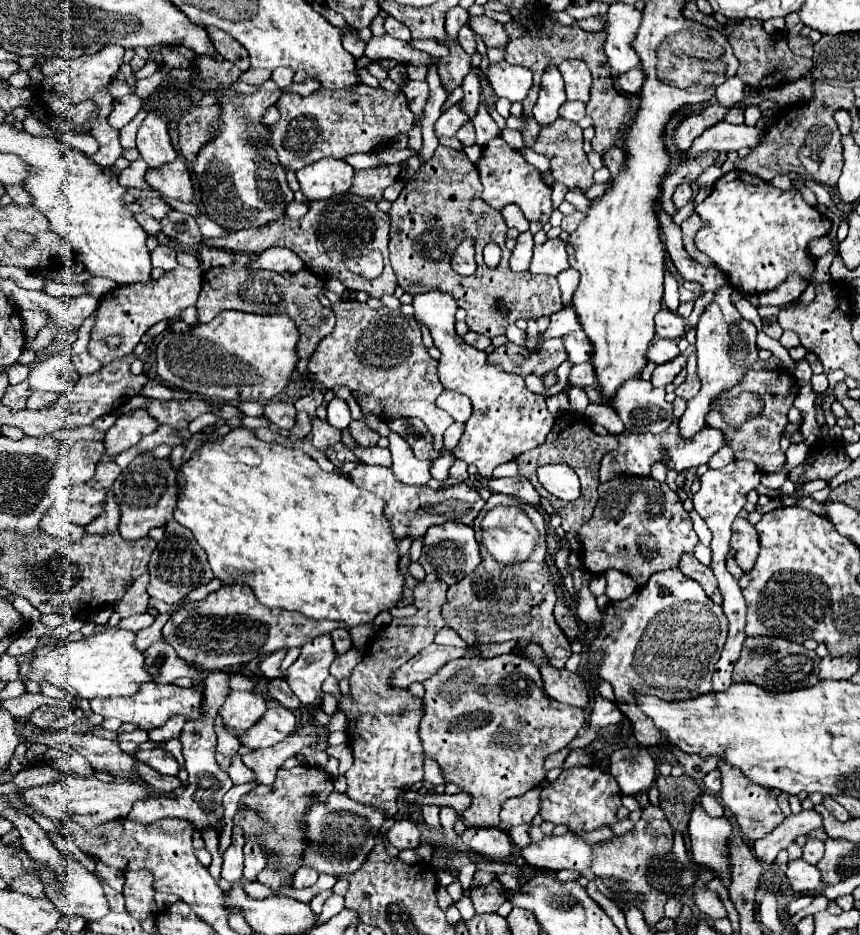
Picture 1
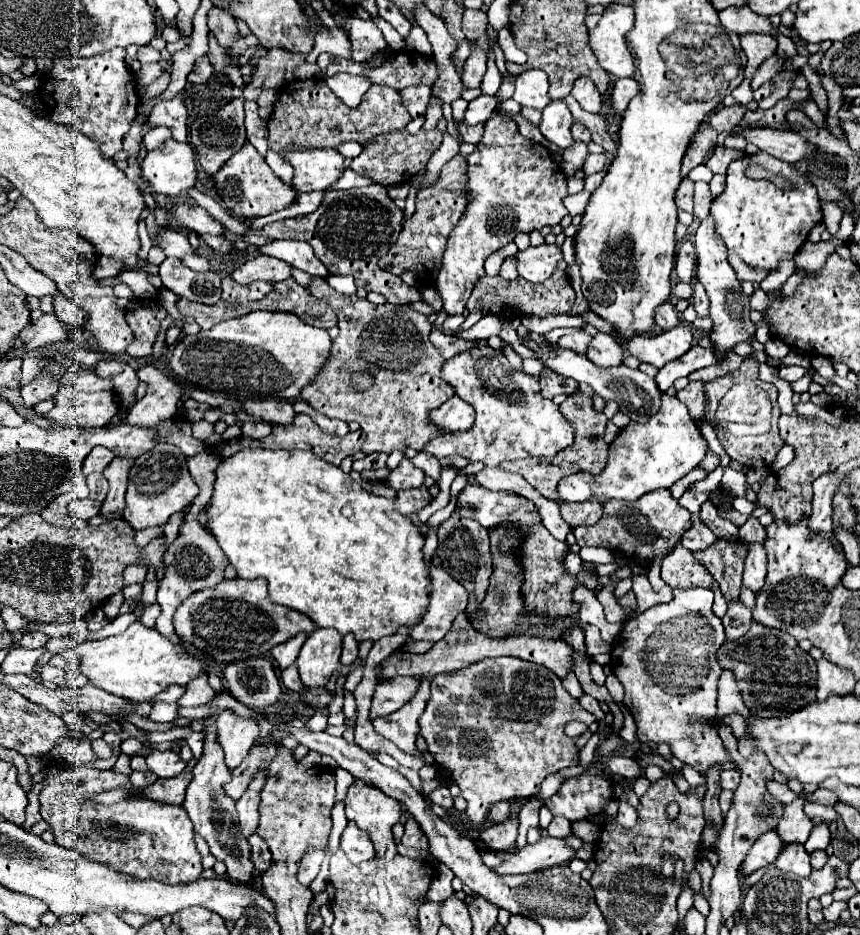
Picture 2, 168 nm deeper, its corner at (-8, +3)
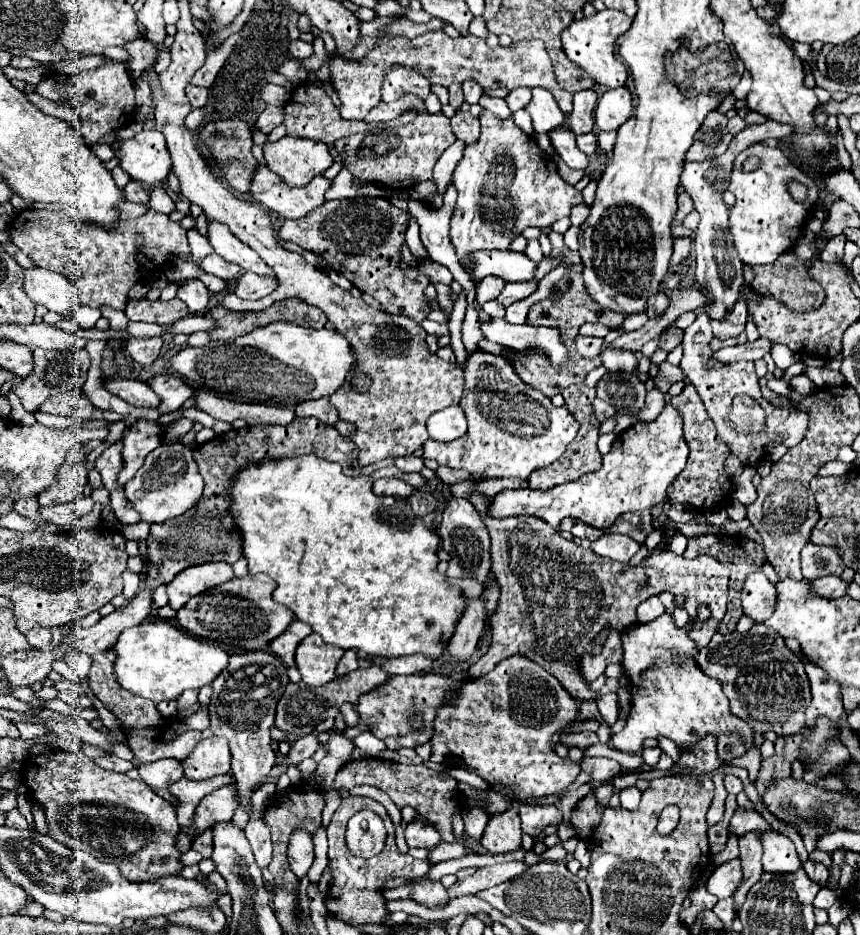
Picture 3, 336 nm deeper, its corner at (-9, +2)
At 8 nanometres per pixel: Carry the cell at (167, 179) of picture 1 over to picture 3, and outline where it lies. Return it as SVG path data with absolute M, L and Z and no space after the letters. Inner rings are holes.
M144 129L132 139L122 141L114 155L134 181L148 187L158 187L172 169L164 135L156 129Z

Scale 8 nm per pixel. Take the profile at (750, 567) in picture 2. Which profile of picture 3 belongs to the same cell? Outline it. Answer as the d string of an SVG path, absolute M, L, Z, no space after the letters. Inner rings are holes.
M762 571L748 575L742 589L742 611L754 623L764 623L776 605L776 589Z

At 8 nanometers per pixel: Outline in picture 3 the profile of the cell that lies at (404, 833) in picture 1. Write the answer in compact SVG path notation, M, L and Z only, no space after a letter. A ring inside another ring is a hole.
M414 819L406 827L406 843L408 847L422 847L422 849L434 849L440 843L438 831L424 819Z

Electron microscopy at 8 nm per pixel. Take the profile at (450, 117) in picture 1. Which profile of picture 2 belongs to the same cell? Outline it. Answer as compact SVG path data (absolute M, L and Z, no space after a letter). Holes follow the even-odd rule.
M477 96L475 100L469 102L469 108L465 112L465 124L467 126L475 126L481 122L487 122L487 118L491 118L491 114L495 112L497 106L497 98L495 96Z

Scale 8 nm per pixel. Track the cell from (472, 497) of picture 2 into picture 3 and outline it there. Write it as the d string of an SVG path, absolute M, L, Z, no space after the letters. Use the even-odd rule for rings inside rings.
M670 403L664 405L662 413L652 423L638 423L636 427L620 433L608 455L602 457L600 469L570 481L548 491L538 489L504 489L500 491L488 515L496 519L514 517L514 515L536 515L548 525L558 529L560 521L566 517L580 519L594 527L610 527L616 517L628 511L652 509L666 499L666 491L672 485L674 477L686 467L688 445L682 435L682 417L676 413Z

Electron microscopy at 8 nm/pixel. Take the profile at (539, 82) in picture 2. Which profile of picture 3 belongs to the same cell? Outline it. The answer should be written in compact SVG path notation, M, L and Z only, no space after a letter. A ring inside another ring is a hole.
M536 87L532 89L532 101L526 105L526 111L532 117L532 125L536 133L550 133L562 125L564 113L556 105L552 93Z

